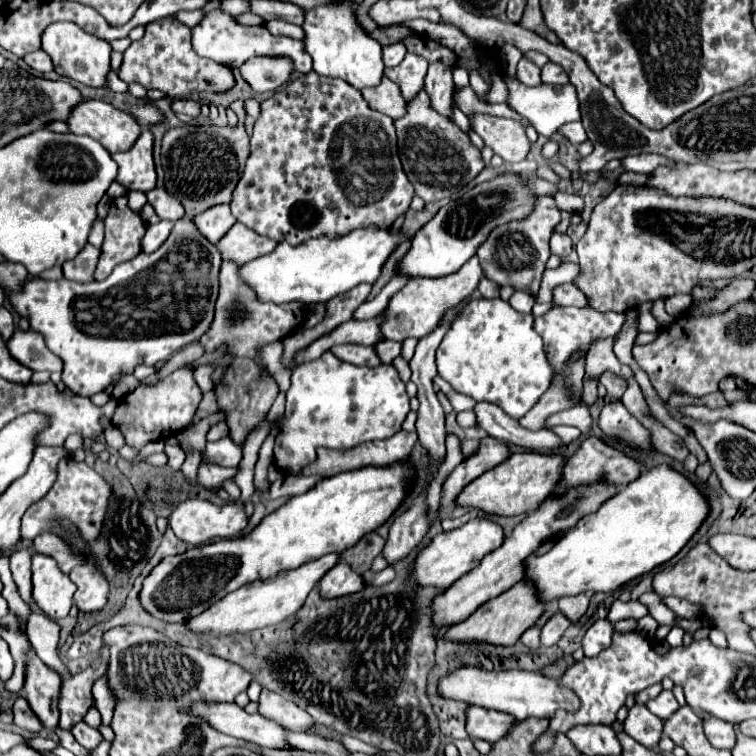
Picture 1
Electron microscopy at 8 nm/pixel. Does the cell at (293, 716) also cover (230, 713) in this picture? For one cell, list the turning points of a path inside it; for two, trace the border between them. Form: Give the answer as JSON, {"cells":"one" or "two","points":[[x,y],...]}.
{"cells":"two","points":[[258,713],[266,716],[266,718],[275,720],[288,731]]}

